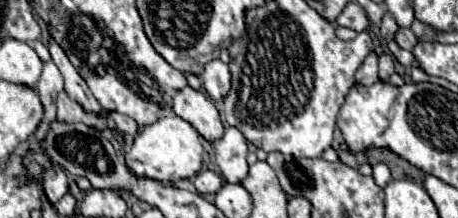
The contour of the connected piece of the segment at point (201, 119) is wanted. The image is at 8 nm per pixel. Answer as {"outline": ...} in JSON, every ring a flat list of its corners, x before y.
{"outline":[[186,86,174,96,174,112,180,118,188,120,210,144,222,138,224,134,220,114,204,92,196,92,190,86]]}

